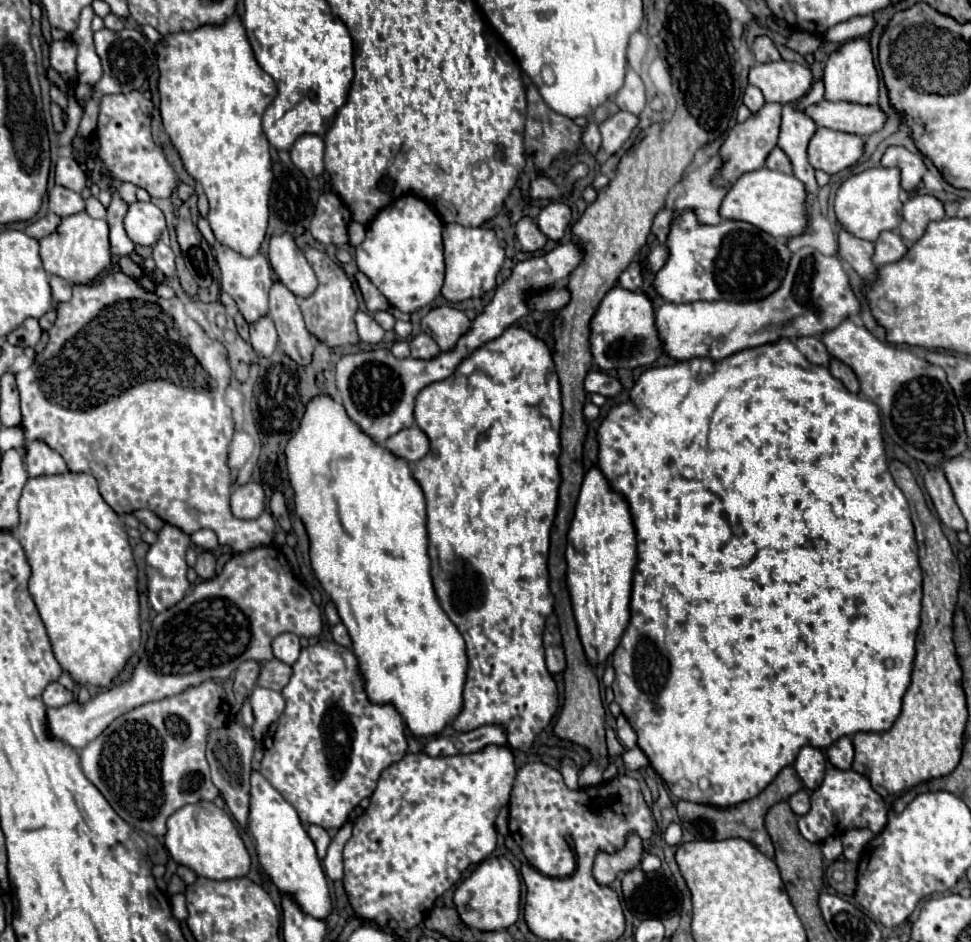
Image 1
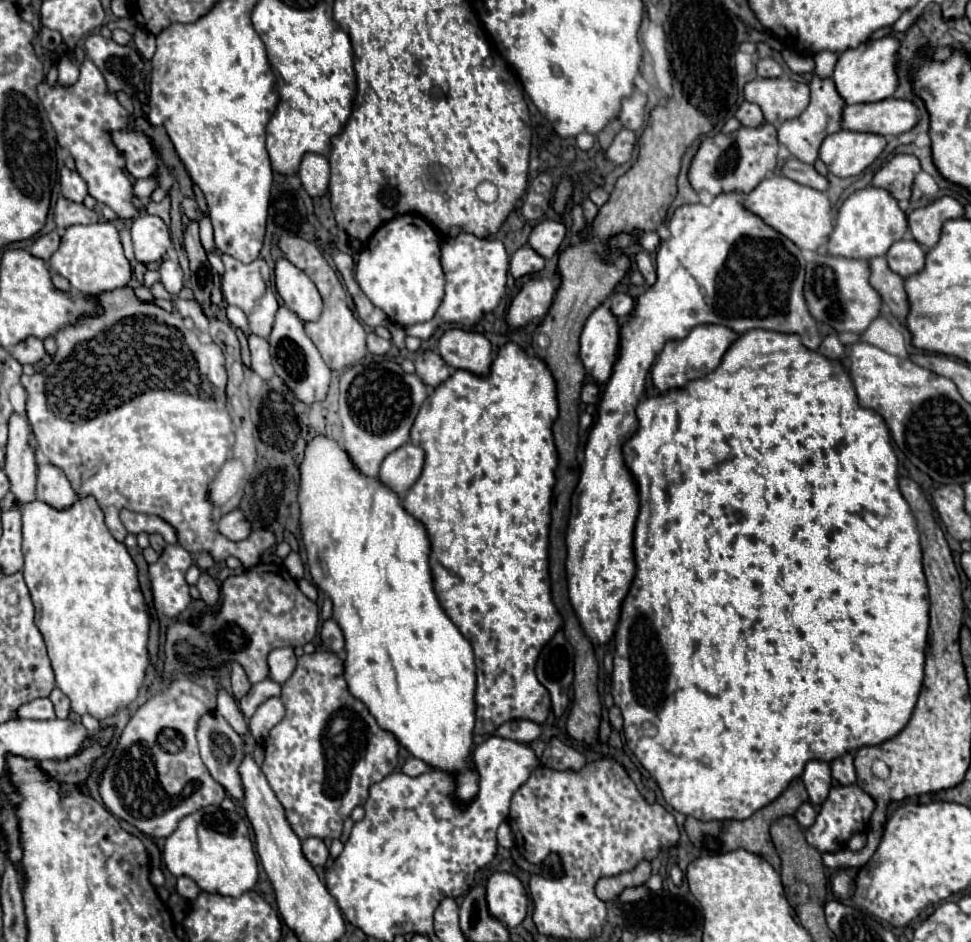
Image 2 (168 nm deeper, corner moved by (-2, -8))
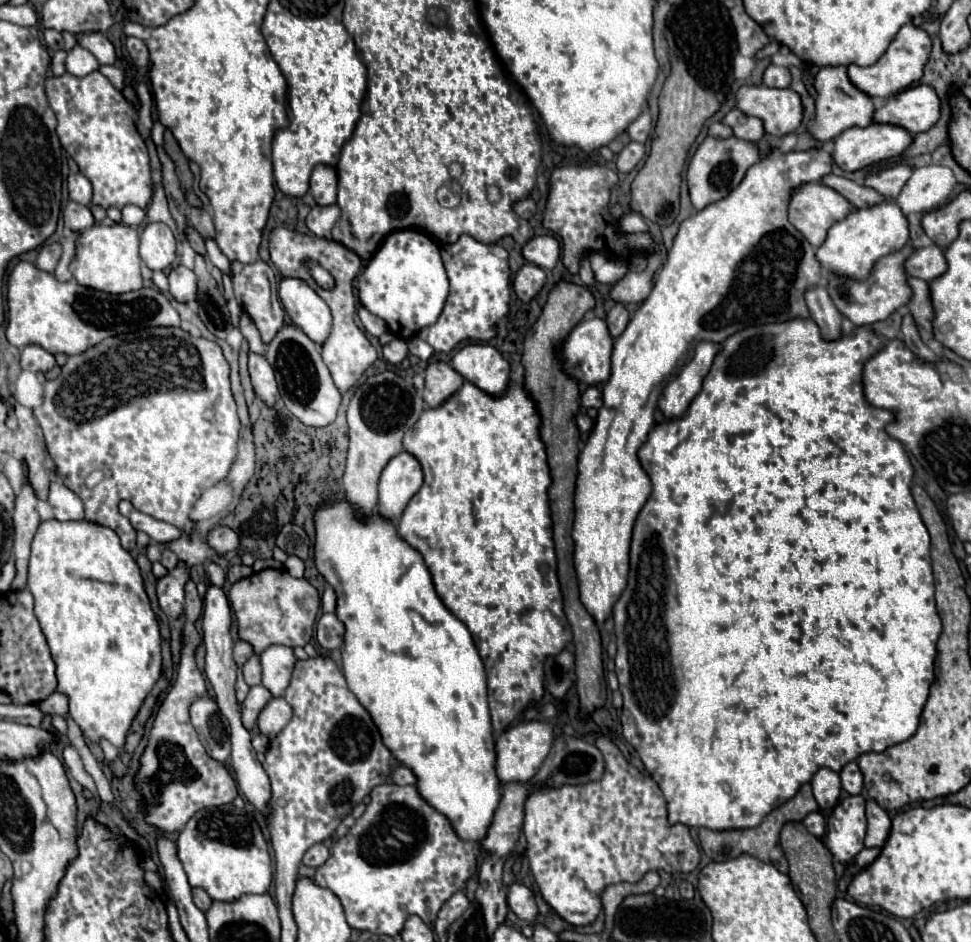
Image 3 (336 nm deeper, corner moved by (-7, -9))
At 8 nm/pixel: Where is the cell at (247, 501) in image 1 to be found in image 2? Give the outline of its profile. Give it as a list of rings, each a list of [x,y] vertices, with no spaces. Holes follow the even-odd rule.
[[[232,510],[230,514],[222,516],[218,520],[216,528],[222,536],[226,536],[228,540],[234,540],[234,542],[244,540],[250,534],[250,522],[246,522],[246,518],[240,510]]]

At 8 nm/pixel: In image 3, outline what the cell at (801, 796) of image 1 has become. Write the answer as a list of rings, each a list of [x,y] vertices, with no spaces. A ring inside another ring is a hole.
[[[813,811],[811,815],[807,815],[803,819],[803,825],[807,827],[807,831],[811,831],[815,837],[823,837],[825,833],[825,817],[819,811]]]

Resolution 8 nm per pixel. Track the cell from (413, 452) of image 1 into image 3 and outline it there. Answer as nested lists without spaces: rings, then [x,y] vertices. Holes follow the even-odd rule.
[[[401,451],[395,455],[383,469],[379,481],[379,513],[387,519],[397,521],[409,503],[409,499],[419,491],[423,485],[423,471],[419,461]]]

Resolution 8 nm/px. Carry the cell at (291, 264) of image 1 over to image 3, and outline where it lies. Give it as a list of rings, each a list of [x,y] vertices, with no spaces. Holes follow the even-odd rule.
[[[283,279],[279,299],[287,309],[293,325],[303,329],[315,343],[323,343],[331,329],[331,311],[327,303],[303,279]]]

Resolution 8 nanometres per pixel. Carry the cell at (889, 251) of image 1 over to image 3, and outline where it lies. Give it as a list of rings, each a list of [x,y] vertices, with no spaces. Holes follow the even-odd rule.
[[[929,245],[929,247],[913,249],[913,253],[907,257],[903,267],[905,267],[907,275],[919,277],[919,279],[929,283],[935,277],[945,273],[947,263],[945,263],[945,257],[943,257],[943,249],[939,249],[937,245]]]

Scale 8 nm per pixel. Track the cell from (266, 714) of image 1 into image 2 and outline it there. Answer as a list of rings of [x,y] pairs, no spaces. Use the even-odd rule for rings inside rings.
[[[268,698],[264,704],[260,704],[248,722],[256,742],[262,742],[282,718],[284,718],[284,704],[280,702],[280,698]]]

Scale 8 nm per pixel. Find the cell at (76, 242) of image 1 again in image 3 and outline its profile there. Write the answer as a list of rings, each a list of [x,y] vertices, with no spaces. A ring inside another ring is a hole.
[[[99,223],[89,227],[77,237],[75,257],[69,265],[75,281],[83,287],[97,289],[103,293],[127,293],[143,287],[141,279],[141,257],[139,257],[137,231],[123,223]]]

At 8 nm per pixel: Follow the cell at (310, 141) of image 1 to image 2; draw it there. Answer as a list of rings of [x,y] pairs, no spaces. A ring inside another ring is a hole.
[[[306,154],[300,164],[298,176],[302,180],[304,190],[312,198],[324,196],[328,190],[328,180],[330,180],[330,164],[320,154]]]

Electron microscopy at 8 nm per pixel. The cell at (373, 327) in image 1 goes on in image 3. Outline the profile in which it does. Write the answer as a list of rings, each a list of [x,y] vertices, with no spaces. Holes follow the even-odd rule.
[[[393,339],[391,343],[383,345],[383,357],[389,361],[389,363],[401,363],[407,355],[407,345],[403,339]]]

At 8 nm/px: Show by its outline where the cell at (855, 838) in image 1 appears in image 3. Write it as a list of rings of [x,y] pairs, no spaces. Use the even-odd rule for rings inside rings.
[[[867,801],[867,835],[865,835],[865,847],[883,847],[887,835],[891,829],[889,815],[875,803]]]

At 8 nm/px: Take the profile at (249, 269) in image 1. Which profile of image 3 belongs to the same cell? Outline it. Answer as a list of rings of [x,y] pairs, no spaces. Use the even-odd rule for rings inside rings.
[[[258,260],[253,265],[245,265],[245,263],[239,263],[239,261],[231,261],[231,279],[233,279],[235,297],[241,303],[241,307],[245,309],[245,313],[257,325],[263,343],[265,345],[271,343],[271,339],[275,337],[275,333],[283,327],[285,316],[285,311],[277,295],[277,282],[274,271],[262,260]]]

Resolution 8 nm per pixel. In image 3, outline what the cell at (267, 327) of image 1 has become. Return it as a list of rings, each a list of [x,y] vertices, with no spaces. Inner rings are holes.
[[[249,353],[249,373],[251,373],[251,383],[253,383],[257,397],[261,397],[263,403],[273,405],[275,399],[279,397],[279,391],[277,391],[277,381],[275,381],[273,369],[267,363],[267,357]]]

